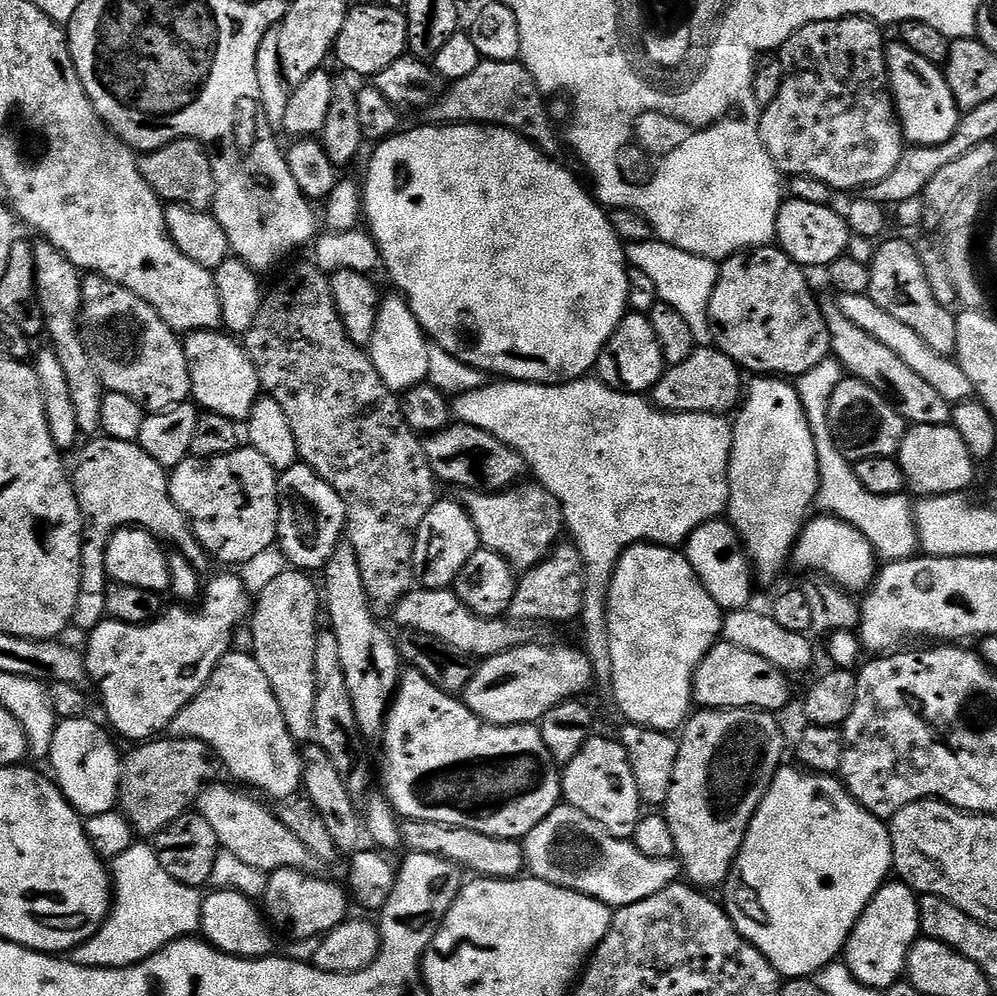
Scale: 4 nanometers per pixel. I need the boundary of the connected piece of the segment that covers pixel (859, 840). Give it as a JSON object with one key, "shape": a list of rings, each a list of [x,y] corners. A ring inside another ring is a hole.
{"shape":[[[796,766],[788,767],[781,767],[780,771],[776,773],[772,785],[768,788],[768,793],[762,798],[758,810],[752,815],[752,820],[748,823],[748,833],[742,842],[740,853],[732,864],[732,872],[722,885],[722,893],[724,892],[722,904],[728,917],[734,922],[736,929],[776,967],[776,971],[780,973],[781,977],[812,978],[843,953],[844,943],[847,942],[848,936],[854,930],[862,910],[866,910],[870,898],[874,898],[876,891],[889,879],[890,873],[893,871],[892,843],[888,833],[888,824],[879,820],[874,814],[867,812],[849,794],[848,789],[835,775],[813,774]]]}

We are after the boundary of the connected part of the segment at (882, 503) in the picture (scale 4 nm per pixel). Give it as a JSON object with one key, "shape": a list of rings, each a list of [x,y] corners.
{"shape":[[[829,358],[823,360],[822,362],[818,362],[818,366],[814,366],[814,370],[806,370],[806,374],[802,374],[796,381],[796,392],[800,395],[800,401],[802,402],[802,406],[804,407],[804,413],[806,414],[806,418],[808,419],[808,425],[810,426],[810,430],[814,434],[814,438],[816,439],[816,449],[818,450],[818,470],[820,471],[820,489],[816,492],[816,504],[818,505],[819,511],[821,513],[837,516],[839,520],[842,522],[846,522],[850,526],[854,526],[854,530],[858,530],[863,534],[864,537],[868,539],[868,541],[872,544],[873,548],[876,549],[876,555],[879,557],[881,561],[891,562],[893,560],[910,560],[913,556],[917,555],[918,552],[918,541],[914,535],[914,504],[910,499],[907,500],[907,495],[901,494],[899,496],[879,496],[878,494],[870,494],[870,490],[866,490],[866,486],[862,486],[862,482],[858,482],[858,478],[856,477],[856,469],[850,463],[847,456],[842,455],[839,450],[836,448],[836,443],[832,440],[832,435],[830,434],[830,426],[828,425],[828,411],[830,410],[830,398],[834,398],[834,390],[838,390],[838,386],[840,385],[841,380],[845,379],[846,373],[843,368],[840,367],[840,363],[837,362],[834,358]]]}

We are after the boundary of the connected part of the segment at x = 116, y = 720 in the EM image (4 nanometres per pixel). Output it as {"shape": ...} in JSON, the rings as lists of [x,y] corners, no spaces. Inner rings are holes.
{"shape":[[[216,576],[209,584],[207,581],[203,589],[202,599],[196,606],[200,608],[191,612],[188,609],[191,607],[176,607],[180,608],[172,608],[169,612],[167,609],[146,624],[123,624],[105,618],[87,637],[88,678],[93,685],[96,683],[96,688],[100,691],[100,700],[108,715],[107,723],[117,737],[125,736],[131,742],[147,742],[167,733],[176,715],[203,690],[218,662],[233,647],[232,635],[243,620],[245,623],[249,619],[254,600],[251,595],[248,597],[248,588],[238,577]]]}

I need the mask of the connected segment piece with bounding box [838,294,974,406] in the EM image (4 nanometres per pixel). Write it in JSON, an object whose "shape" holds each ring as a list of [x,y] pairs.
{"shape":[[[846,294],[839,297],[838,303],[842,314],[846,314],[846,318],[854,322],[854,326],[866,330],[870,338],[894,350],[894,354],[898,354],[898,358],[902,358],[902,362],[906,362],[906,366],[910,366],[910,370],[914,370],[914,374],[924,379],[936,393],[942,394],[942,398],[946,398],[948,404],[955,406],[961,404],[963,400],[973,399],[974,389],[970,378],[966,378],[966,370],[962,370],[962,366],[957,364],[953,357],[938,354],[938,350],[930,350],[930,346],[922,342],[916,327],[906,326],[901,317],[886,314],[886,310],[882,310],[882,306],[878,306],[878,302],[874,302],[869,295]]]}

